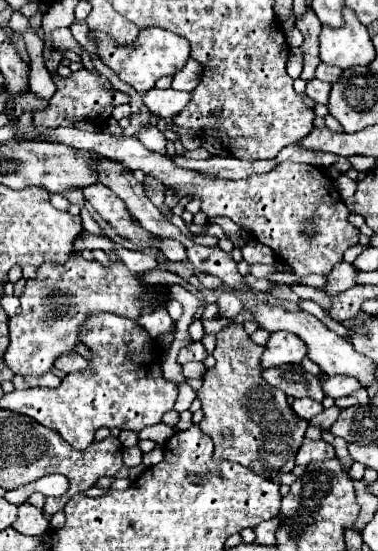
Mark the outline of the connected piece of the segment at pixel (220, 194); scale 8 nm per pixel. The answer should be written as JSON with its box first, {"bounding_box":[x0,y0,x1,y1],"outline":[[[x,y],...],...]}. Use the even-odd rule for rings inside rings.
{"bounding_box":[31,125,359,275],"outline":[[[31,125],[33,139],[55,141],[63,145],[71,145],[77,149],[91,149],[99,151],[103,157],[111,157],[121,161],[127,169],[135,171],[141,169],[145,175],[157,179],[165,189],[177,193],[179,199],[201,201],[201,211],[213,221],[215,217],[229,217],[241,229],[249,231],[255,241],[267,245],[275,257],[283,259],[295,275],[329,275],[331,269],[343,261],[343,253],[357,245],[359,229],[349,223],[349,209],[345,207],[343,199],[335,191],[333,179],[325,169],[305,165],[305,163],[291,163],[285,161],[275,167],[275,171],[263,175],[249,175],[247,179],[227,181],[227,179],[211,179],[199,171],[181,169],[173,163],[171,157],[149,151],[137,135],[111,135],[105,131],[83,131],[75,127],[55,127],[39,131]],[[313,219],[317,229],[313,237],[303,233],[301,223]]]}

